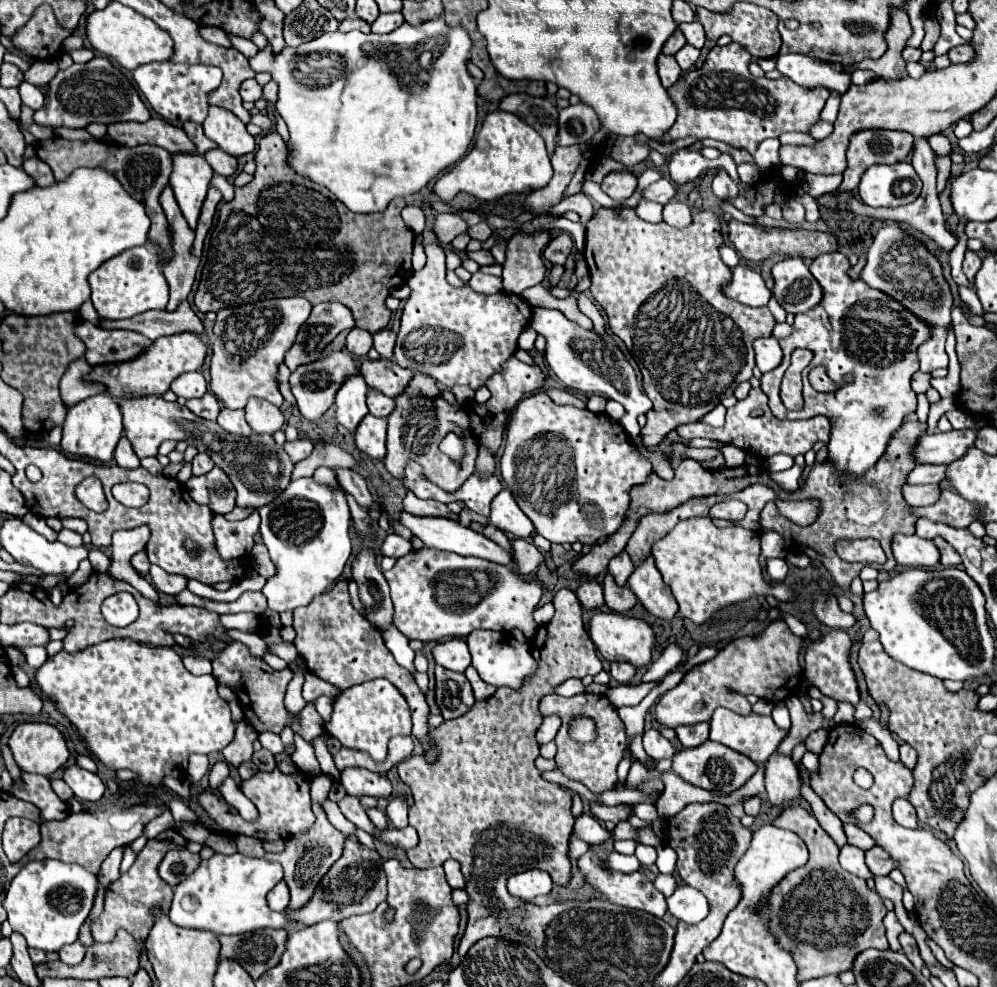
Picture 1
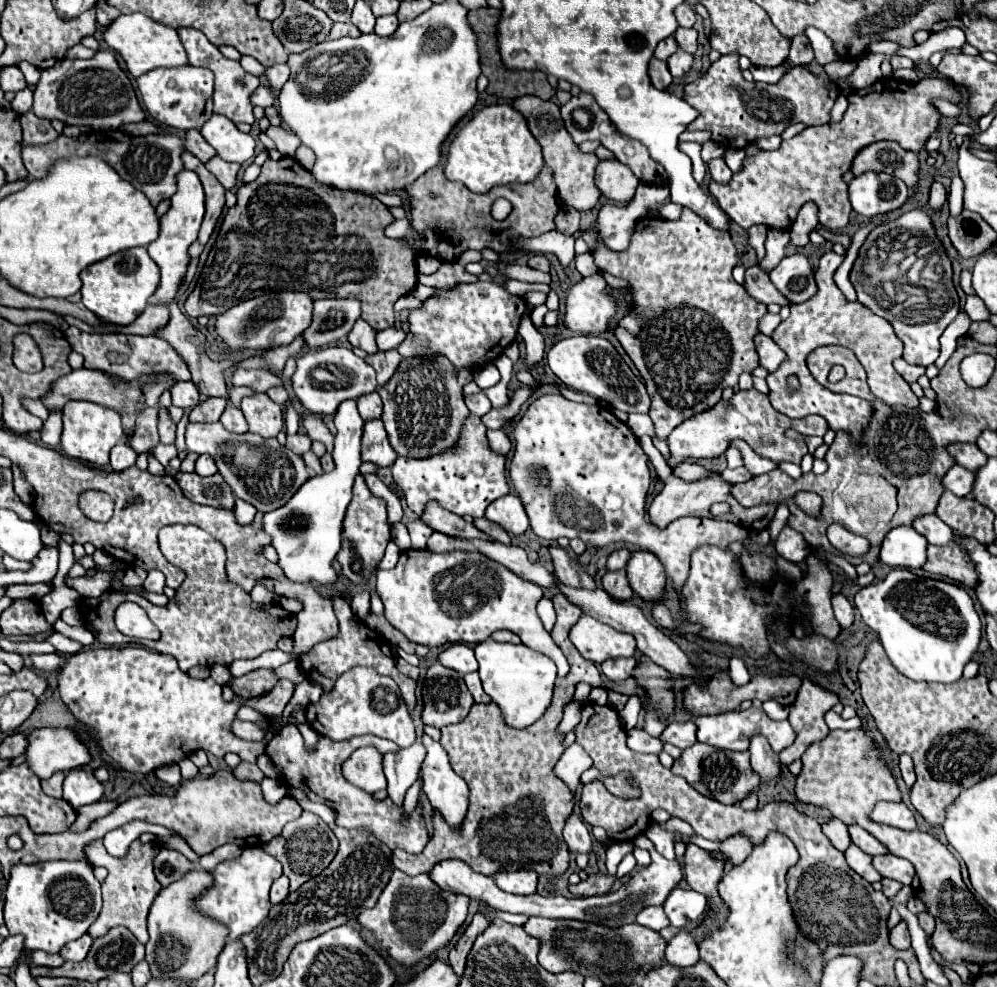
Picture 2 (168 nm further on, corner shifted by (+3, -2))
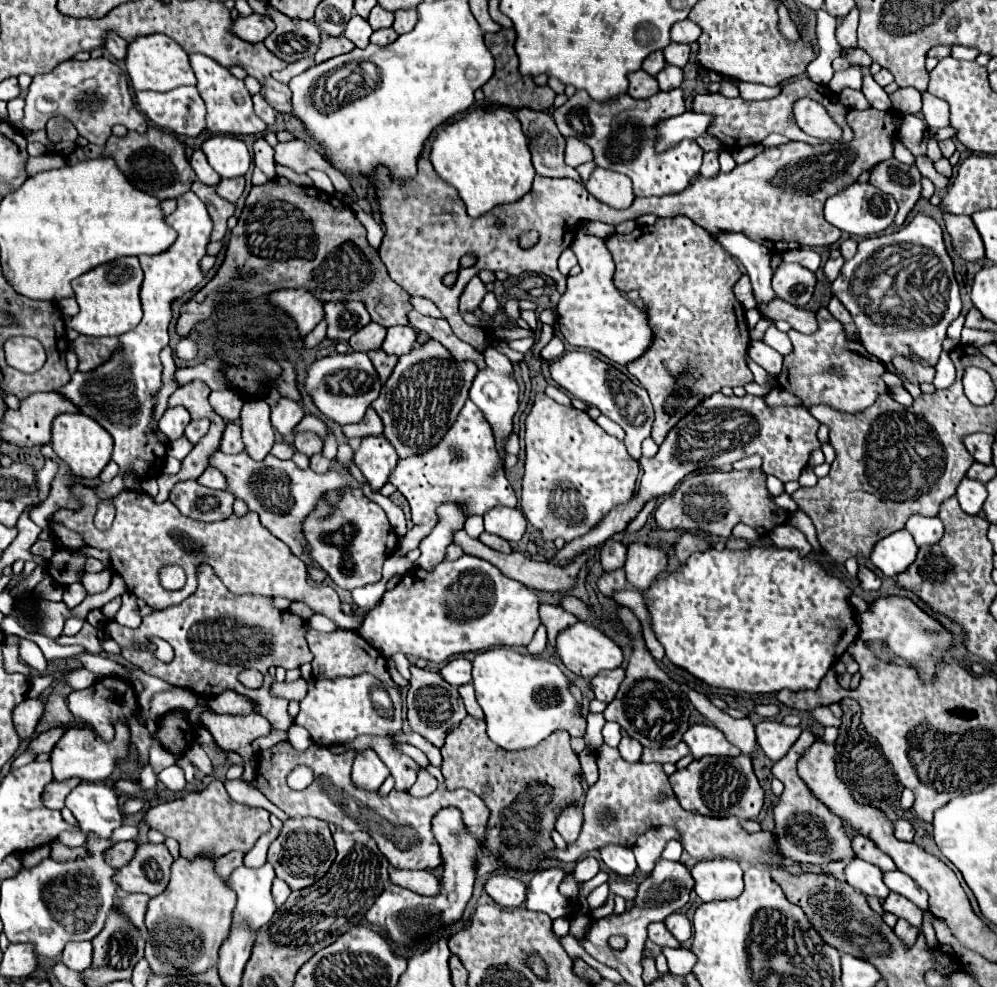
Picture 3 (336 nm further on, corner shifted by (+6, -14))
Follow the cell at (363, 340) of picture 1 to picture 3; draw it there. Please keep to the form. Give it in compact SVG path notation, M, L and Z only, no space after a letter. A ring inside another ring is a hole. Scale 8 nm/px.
M369 322L365 328L361 328L357 334L353 334L353 336L349 338L349 346L351 346L353 350L361 350L361 352L377 350L377 348L381 348L381 344L383 344L385 332L387 332L385 326Z

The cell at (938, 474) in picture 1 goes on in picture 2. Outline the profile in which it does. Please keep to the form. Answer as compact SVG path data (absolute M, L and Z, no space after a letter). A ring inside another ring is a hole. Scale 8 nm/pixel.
M952 466L944 476L942 476L942 486L956 496L966 496L972 490L974 474L962 466Z

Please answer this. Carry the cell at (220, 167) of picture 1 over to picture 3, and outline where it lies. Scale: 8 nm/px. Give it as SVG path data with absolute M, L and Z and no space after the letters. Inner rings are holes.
M223 178L215 190L221 198L235 204L239 200L239 196L243 194L243 190L245 190L245 178L231 178L231 180Z

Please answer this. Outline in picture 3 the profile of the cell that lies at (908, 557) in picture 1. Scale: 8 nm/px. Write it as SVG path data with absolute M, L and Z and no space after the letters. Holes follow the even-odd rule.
M897 530L881 538L871 550L871 562L889 578L903 572L917 556L917 546L907 530Z

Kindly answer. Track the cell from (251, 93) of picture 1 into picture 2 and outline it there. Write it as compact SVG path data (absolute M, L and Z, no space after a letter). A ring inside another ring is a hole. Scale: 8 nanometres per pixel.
M258 86L258 88L252 92L250 102L252 102L254 106L268 108L268 106L272 106L272 104L274 104L274 92L272 92L270 88L266 88L266 86Z

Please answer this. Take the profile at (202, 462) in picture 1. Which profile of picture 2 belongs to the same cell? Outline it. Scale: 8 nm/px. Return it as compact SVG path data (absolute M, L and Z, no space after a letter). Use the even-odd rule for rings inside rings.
M200 454L198 460L196 460L196 470L194 470L194 472L200 474L200 476L212 476L212 474L218 472L218 468L216 468L212 456L208 456L208 454Z

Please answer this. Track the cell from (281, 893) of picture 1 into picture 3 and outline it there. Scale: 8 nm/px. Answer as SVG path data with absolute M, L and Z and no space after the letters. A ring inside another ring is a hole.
M275 878L273 880L273 898L275 898L275 904L281 906L291 894L291 888L281 880L281 878Z

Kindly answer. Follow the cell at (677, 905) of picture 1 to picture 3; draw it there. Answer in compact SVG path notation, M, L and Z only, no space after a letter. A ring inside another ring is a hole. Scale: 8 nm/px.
M675 912L675 914L671 914L671 916L667 916L665 918L665 926L667 926L667 930L683 944L683 942L687 942L689 938L691 938L691 922L689 922L689 918L683 914L683 912Z

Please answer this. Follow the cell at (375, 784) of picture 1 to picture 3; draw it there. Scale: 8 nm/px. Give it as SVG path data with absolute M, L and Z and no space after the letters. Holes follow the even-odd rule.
M363 750L355 756L353 782L357 786L367 790L377 790L387 776L389 776L389 770L373 750Z

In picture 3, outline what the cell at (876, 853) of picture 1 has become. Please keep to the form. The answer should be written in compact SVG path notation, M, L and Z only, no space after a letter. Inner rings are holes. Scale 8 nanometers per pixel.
M895 870L895 872L885 872L883 880L885 880L885 884L887 884L887 888L889 888L891 892L897 892L897 894L909 898L909 900L911 900L913 904L917 904L923 912L927 910L927 892L925 892L923 888L919 888L907 874L903 874L903 872L899 872L899 870Z

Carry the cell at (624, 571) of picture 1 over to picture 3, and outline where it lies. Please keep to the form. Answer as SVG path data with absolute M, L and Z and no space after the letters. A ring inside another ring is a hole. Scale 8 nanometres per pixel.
M615 538L605 540L603 546L601 546L601 550L599 550L603 568L605 570L623 568L623 564L625 564L625 552L627 552L627 546L621 540L615 540Z

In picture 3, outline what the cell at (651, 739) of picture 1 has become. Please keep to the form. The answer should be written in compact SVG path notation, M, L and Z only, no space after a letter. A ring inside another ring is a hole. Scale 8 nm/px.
M627 734L621 738L617 750L627 762L637 762L641 758L641 744L637 740L633 740L631 736L627 736Z

